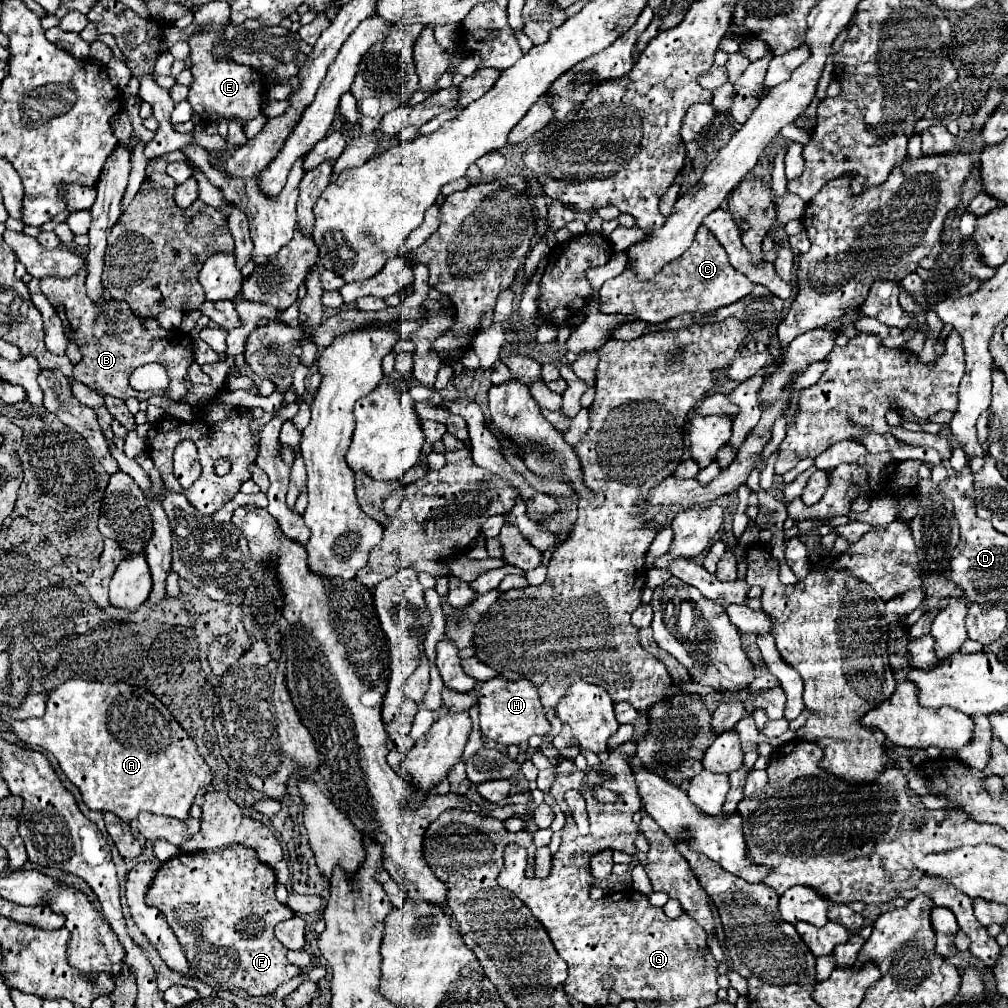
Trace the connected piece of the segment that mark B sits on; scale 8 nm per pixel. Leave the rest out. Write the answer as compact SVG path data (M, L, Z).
M85 269L79 271L79 275L73 275L71 279L43 279L41 291L45 297L53 303L57 309L65 335L73 339L83 355L83 359L75 365L73 377L91 389L99 393L107 393L111 397L129 399L150 397L149 392L133 391L129 387L129 375L133 369L145 363L159 363L169 373L169 397L173 401L183 401L187 389L191 389L189 381L189 359L193 359L193 341L179 329L165 331L157 325L155 319L139 319L133 315L133 311L123 301L111 301L111 313L115 315L115 327L119 327L119 333L115 333L115 339L103 339L103 323L99 323L99 311L95 311L91 299L85 295Z

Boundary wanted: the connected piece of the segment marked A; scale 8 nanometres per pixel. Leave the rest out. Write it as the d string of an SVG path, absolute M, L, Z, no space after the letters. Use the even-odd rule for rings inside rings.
M65 681L63 685L59 685L55 691L49 693L49 699L47 699L47 709L45 709L45 715L43 717L31 717L31 719L25 719L25 721L11 721L11 727L13 727L13 733L19 737L19 741L27 743L27 745L39 745L43 749L47 749L49 753L55 755L55 759L59 761L65 777L81 791L81 797L85 801L85 805L93 811L103 811L103 813L115 813L117 817L121 817L123 821L133 821L137 819L137 815L141 811L149 811L149 813L159 813L159 815L167 815L167 817L179 817L179 819L185 819L189 817L189 809L193 805L193 799L197 795L197 791L205 785L209 785L213 781L213 775L211 775L211 769L207 767L207 763L203 761L203 757L199 755L197 751L197 745L195 741L189 737L189 733L177 723L177 719L173 717L173 713L147 689L143 687L137 687L137 693L135 693L135 687L129 685L129 683L101 683L101 681L75 681L75 685L71 685L71 681Z

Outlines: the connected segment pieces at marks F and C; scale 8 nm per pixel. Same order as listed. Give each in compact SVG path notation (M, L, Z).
M231 845L221 851L201 851L201 853L181 853L161 865L153 885L145 895L145 903L157 907L165 913L171 929L175 931L191 971L215 989L245 989L249 995L269 995L289 979L303 973L287 961L287 947L283 947L275 935L273 927L285 919L293 917L287 905L281 905L275 897L277 877L273 867L259 861L257 853L249 847Z
M701 227L691 247L681 257L669 261L657 275L639 281L635 271L631 267L625 267L625 271L619 277L603 283L599 299L603 301L601 311L605 313L623 313L647 323L663 323L685 311L703 313L731 305L745 297L751 291L751 287L753 283L747 279L747 275L731 267L725 249L717 243L711 231Z

